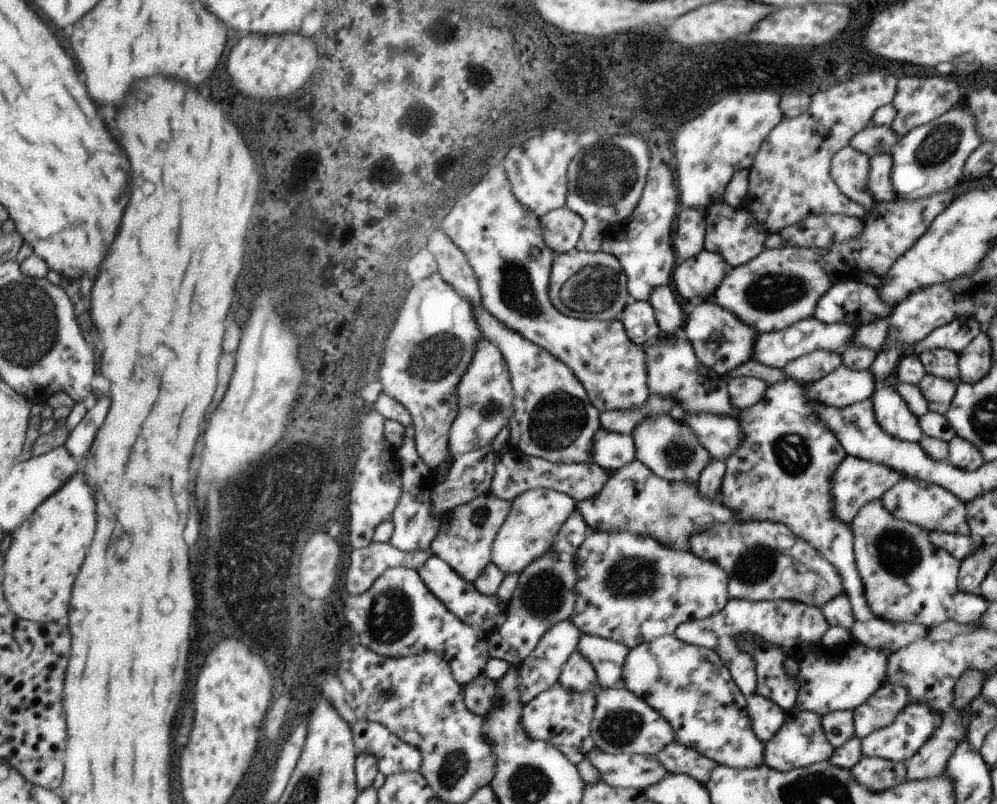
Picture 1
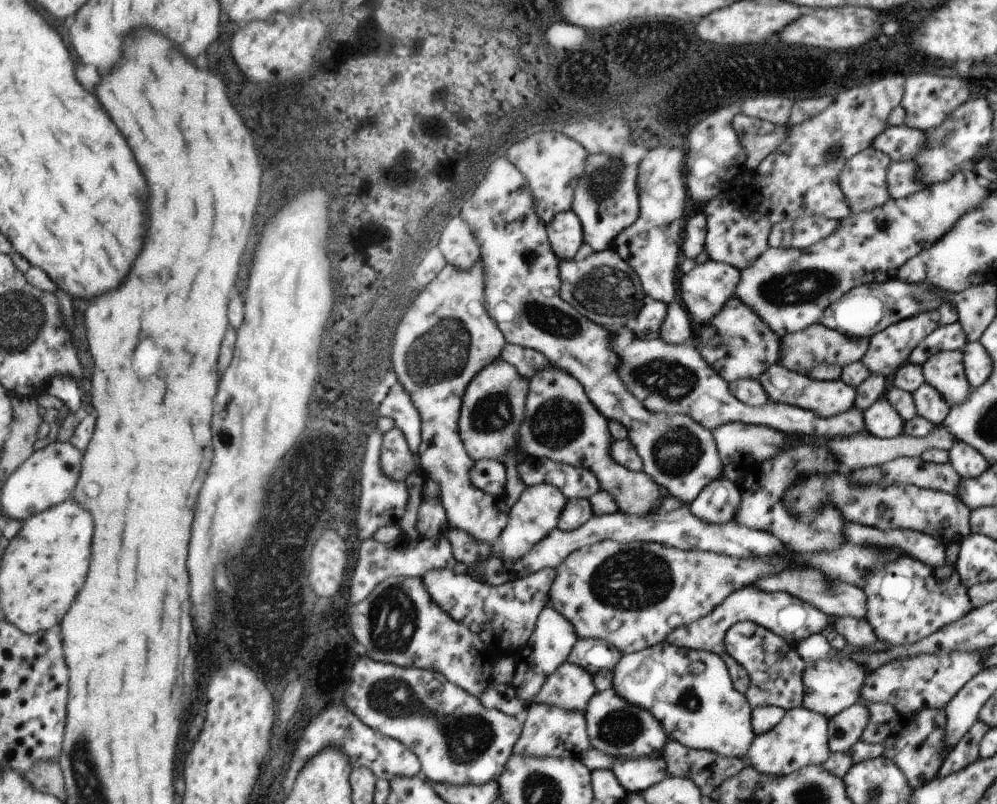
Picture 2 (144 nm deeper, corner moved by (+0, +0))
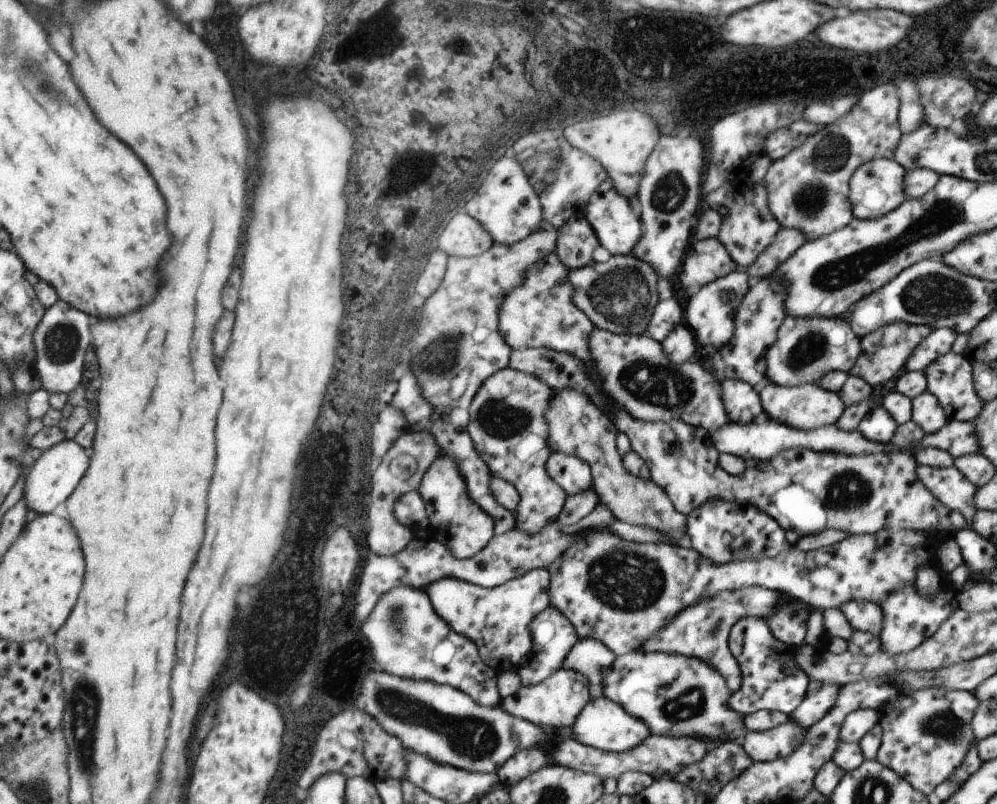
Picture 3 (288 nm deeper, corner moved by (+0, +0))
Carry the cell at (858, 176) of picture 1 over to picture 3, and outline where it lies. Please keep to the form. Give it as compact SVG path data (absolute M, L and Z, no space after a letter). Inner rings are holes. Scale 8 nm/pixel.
M871 160L863 166L859 166L849 184L849 196L851 196L851 208L853 208L853 218L857 220L875 220L883 218L885 214L891 214L897 210L907 200L905 192L905 168L891 160Z

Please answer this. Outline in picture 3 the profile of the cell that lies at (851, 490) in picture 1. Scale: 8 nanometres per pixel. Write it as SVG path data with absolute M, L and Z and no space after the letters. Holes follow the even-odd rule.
M917 466L917 476L925 484L925 488L949 510L963 514L965 522L971 526L977 506L975 494L977 486L973 486L955 466L939 470L929 466Z

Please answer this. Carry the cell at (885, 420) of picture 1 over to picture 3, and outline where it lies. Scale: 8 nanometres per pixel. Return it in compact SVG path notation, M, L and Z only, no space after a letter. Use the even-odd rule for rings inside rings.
M871 408L869 414L857 426L857 432L861 432L863 438L883 446L891 442L895 430L897 430L897 424L885 408Z

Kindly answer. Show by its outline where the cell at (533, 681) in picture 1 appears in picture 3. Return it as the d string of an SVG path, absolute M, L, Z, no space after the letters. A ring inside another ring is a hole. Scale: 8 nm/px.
M549 606L547 610L541 612L541 616L537 616L531 624L531 632L533 632L533 650L531 654L525 658L525 662L517 668L517 674L521 678L521 686L535 686L539 682L543 682L545 678L553 676L557 670L563 668L565 658L569 656L569 650L573 650L573 646L577 646L577 632L573 630L573 624L569 624L565 620L565 616L561 612L557 612L553 606Z

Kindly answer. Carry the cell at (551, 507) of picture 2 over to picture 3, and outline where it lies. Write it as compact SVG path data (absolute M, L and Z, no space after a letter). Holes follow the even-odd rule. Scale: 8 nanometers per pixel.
M511 368L497 370L497 374L477 390L477 396L471 398L467 434L475 444L477 456L489 466L489 472L511 484L519 494L515 528L523 534L539 534L553 526L565 508L567 494L549 480L547 474L547 462L553 452L549 450L549 426L545 414L549 412L551 400L553 388L535 376Z

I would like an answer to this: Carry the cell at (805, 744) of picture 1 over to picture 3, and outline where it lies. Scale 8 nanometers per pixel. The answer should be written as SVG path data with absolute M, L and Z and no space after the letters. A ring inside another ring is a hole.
M789 720L777 728L765 732L749 732L745 730L739 740L743 750L753 758L753 762L773 762L777 758L789 756L801 742L805 730L791 724Z

